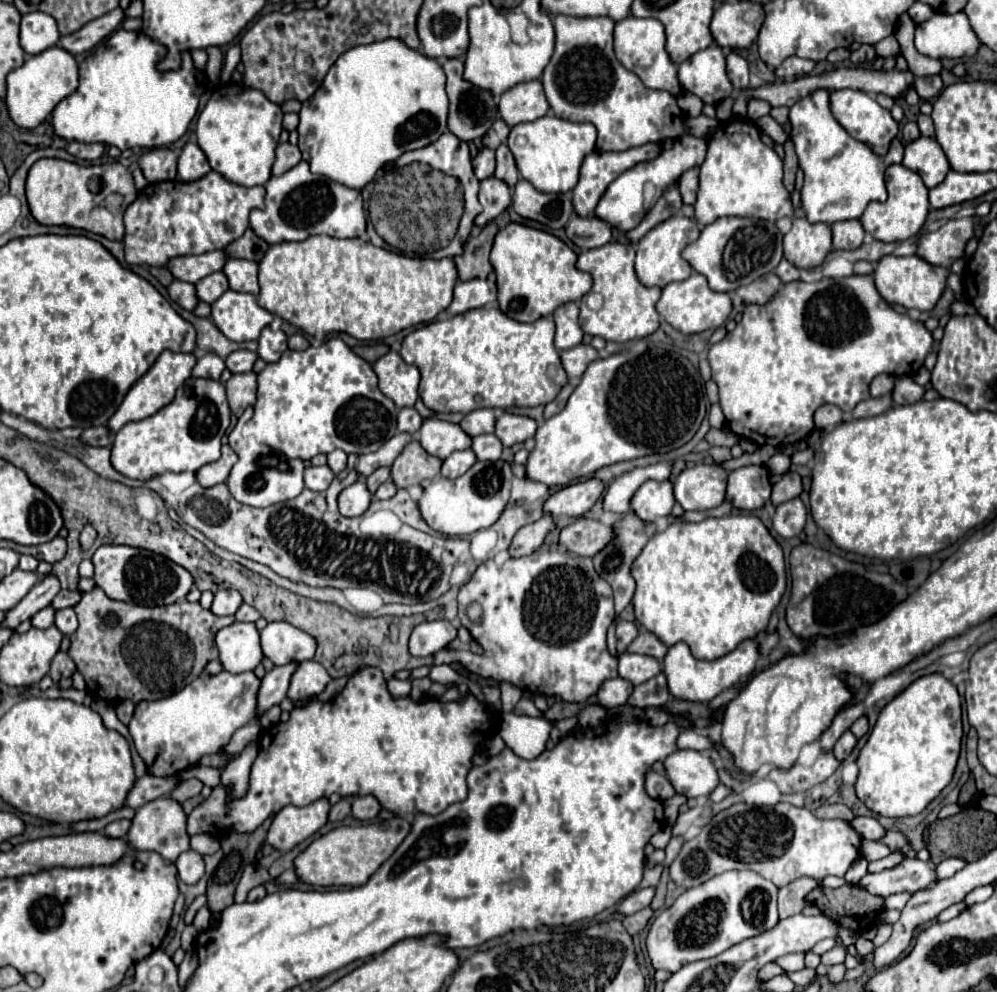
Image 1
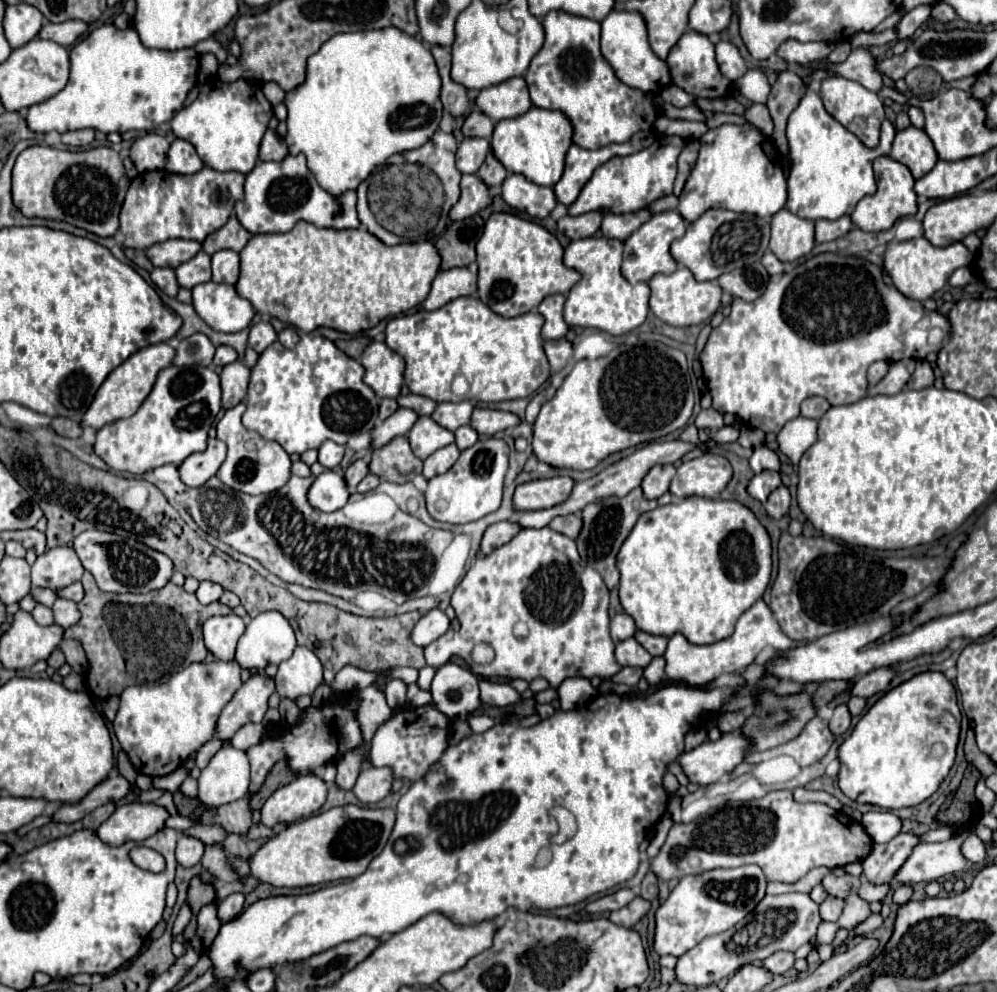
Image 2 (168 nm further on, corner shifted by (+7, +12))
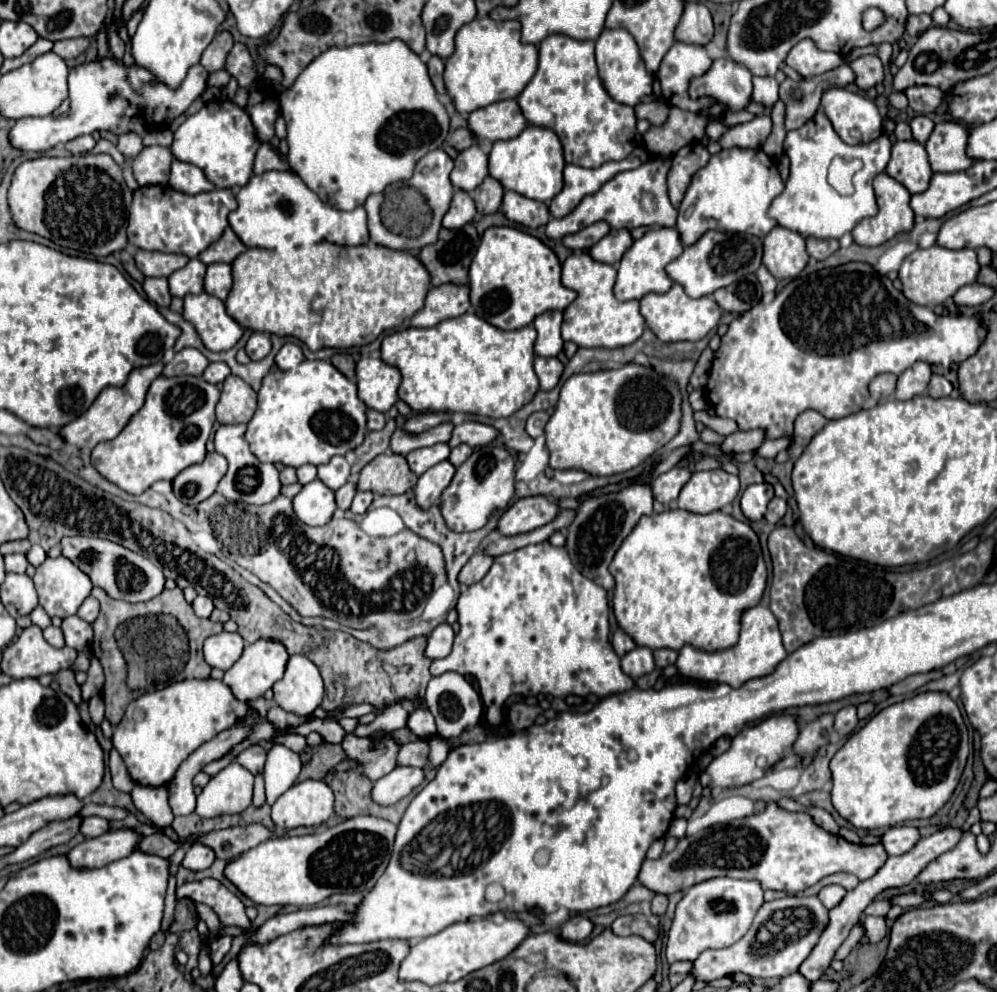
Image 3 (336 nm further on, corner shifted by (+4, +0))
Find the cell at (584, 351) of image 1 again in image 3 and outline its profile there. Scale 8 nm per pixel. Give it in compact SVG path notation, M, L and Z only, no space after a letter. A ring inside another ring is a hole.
M535 357L535 375L541 391L551 391L563 373L563 363L557 357Z

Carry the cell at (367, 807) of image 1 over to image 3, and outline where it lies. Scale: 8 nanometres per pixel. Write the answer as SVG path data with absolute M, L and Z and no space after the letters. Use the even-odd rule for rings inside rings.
M395 767L389 775L375 781L373 799L379 805L393 805L407 797L425 779L425 771L419 767Z

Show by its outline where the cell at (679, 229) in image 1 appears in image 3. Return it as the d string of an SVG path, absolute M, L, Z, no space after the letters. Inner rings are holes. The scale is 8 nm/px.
M651 227L641 239L635 239L633 245L625 251L617 265L617 281L613 293L619 301L641 299L647 293L667 293L673 285L665 273L665 265L677 259L683 253L683 243L675 227Z

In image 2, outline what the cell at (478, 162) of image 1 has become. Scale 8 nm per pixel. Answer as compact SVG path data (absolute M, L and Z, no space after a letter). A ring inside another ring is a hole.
M468 137L460 143L458 153L456 153L456 167L462 173L476 173L480 165L484 163L486 155L490 151L488 139L482 137Z

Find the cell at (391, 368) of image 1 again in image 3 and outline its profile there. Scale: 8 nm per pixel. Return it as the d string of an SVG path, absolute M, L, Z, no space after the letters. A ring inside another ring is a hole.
M361 357L355 367L359 399L375 411L389 411L389 407L397 401L397 389L401 383L401 375L397 367L383 363L381 359Z

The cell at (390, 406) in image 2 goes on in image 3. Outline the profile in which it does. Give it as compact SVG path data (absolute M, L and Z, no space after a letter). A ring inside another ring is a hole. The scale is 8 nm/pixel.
M369 409L369 411L367 411L367 429L369 429L369 431L377 431L377 429L383 429L383 427L385 427L385 417L383 417L383 413Z

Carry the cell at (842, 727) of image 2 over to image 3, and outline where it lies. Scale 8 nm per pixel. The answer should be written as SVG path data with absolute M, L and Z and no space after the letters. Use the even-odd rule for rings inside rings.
M847 705L835 715L835 729L841 735L849 735L857 727L857 707Z

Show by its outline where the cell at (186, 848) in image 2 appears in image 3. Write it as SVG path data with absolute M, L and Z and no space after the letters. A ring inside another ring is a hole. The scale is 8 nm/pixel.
M197 841L197 843L187 851L187 855L185 855L185 859L183 859L183 867L191 869L191 871L201 871L201 869L211 867L213 861L215 861L215 851L213 851L211 847L207 847L207 845L203 845L203 843Z

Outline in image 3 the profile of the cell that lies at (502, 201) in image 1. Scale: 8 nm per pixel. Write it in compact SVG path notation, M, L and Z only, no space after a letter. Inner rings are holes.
M455 189L449 211L443 215L441 225L445 229L455 229L455 227L463 227L469 221L473 221L473 217L475 217L475 203L471 203L471 195Z

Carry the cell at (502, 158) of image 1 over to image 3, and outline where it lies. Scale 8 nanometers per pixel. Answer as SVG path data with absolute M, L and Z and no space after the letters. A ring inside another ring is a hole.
M487 177L473 193L473 201L475 201L475 207L477 207L477 213L479 215L491 215L499 209L501 205L501 199L503 199L503 187L499 181L495 181L493 177Z

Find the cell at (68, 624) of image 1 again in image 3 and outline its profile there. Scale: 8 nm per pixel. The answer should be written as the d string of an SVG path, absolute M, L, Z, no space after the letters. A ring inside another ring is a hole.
M73 615L71 619L63 619L61 629L65 635L67 647L73 647L77 651L85 651L89 647L89 641L93 639L91 625L85 623L83 619L79 619L77 615Z

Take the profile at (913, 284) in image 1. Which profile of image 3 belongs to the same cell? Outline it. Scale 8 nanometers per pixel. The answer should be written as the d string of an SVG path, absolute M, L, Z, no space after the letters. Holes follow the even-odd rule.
M933 245L929 249L915 249L909 257L905 257L899 279L903 283L903 295L919 305L939 305L945 299L953 297L961 287L975 283L979 275L977 253L973 249L945 249L941 245Z

